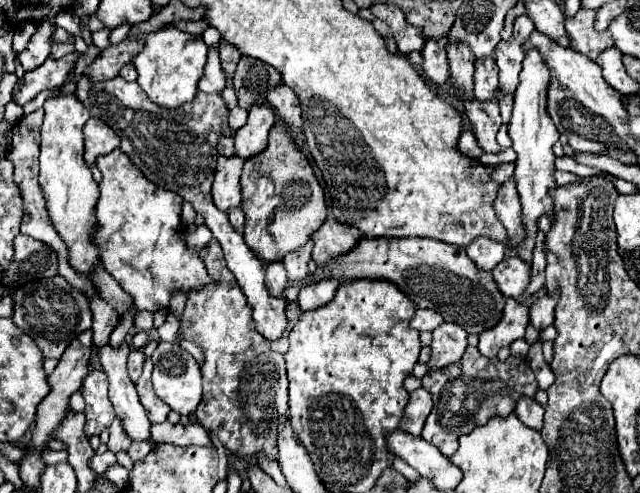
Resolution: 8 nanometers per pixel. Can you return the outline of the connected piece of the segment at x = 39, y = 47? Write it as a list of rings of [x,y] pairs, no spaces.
[[[47,19],[37,25],[37,31],[31,37],[27,49],[23,53],[19,53],[19,61],[25,71],[37,69],[51,55],[51,43],[49,43],[51,33],[53,33],[53,25]]]

